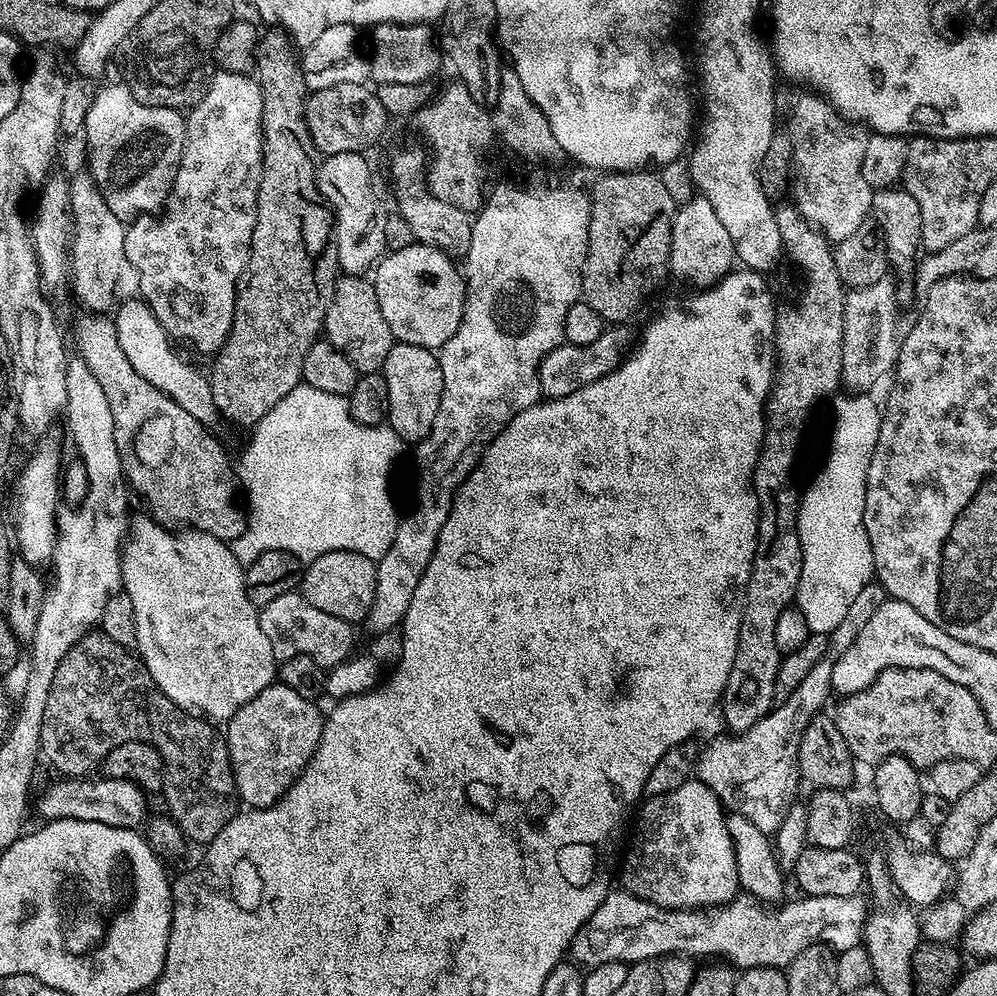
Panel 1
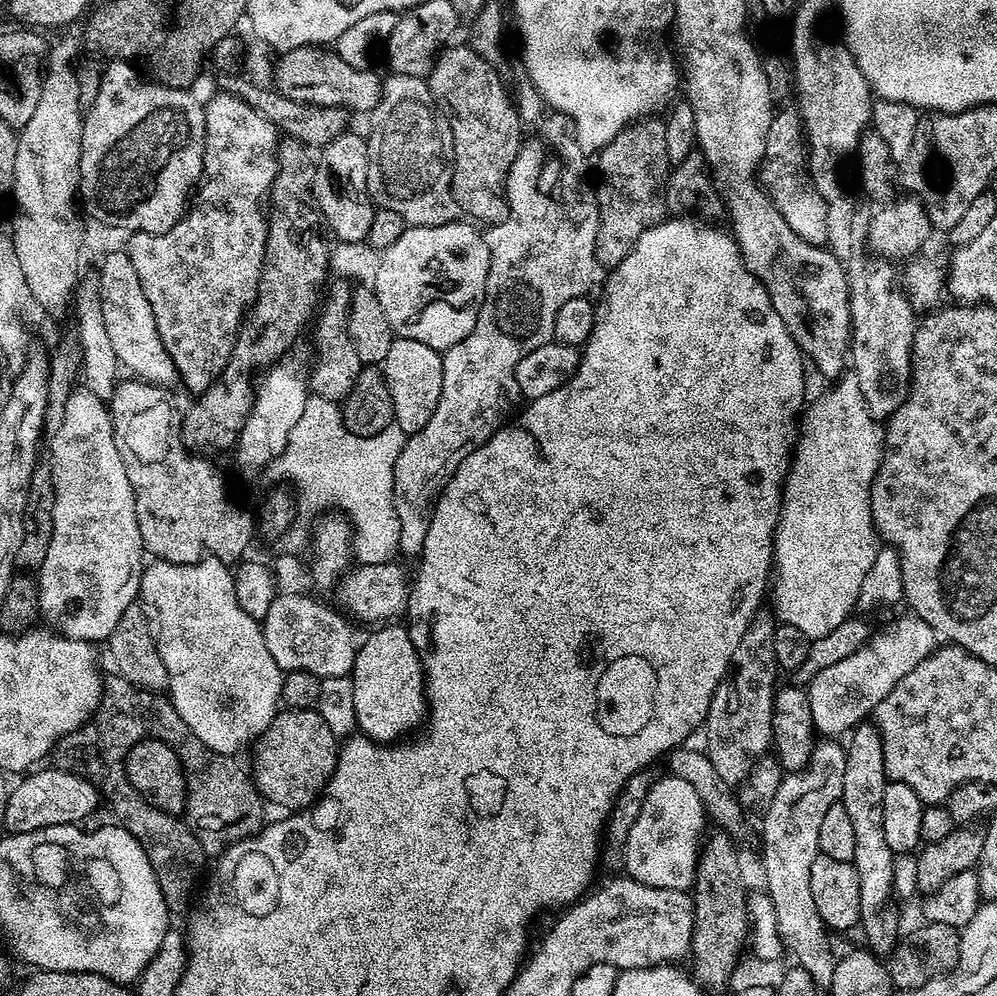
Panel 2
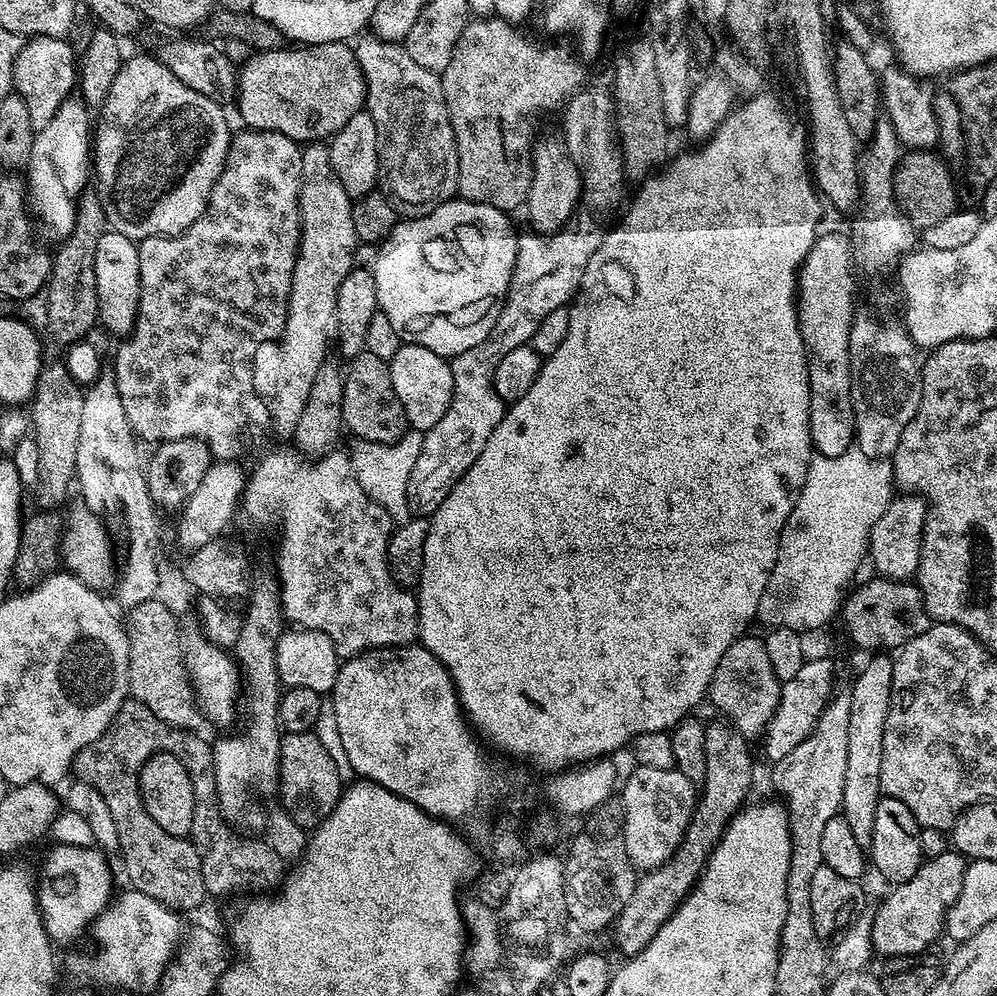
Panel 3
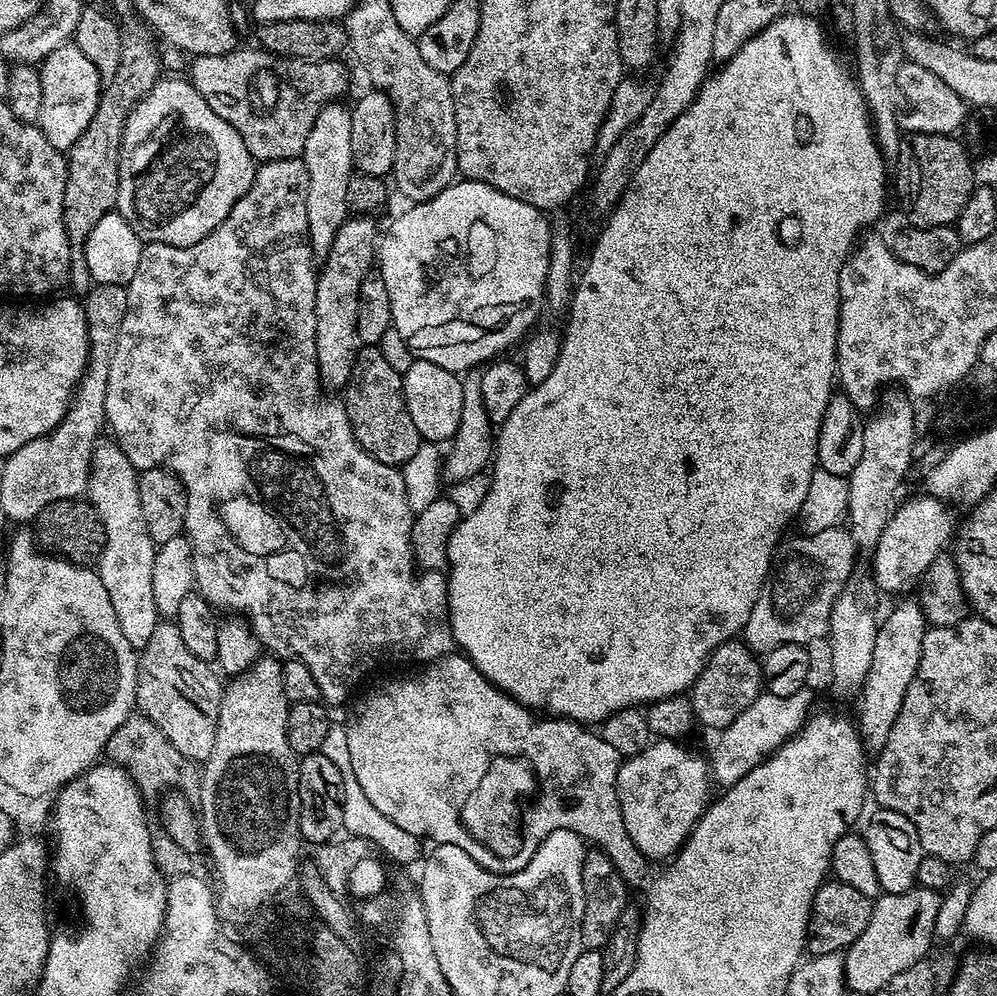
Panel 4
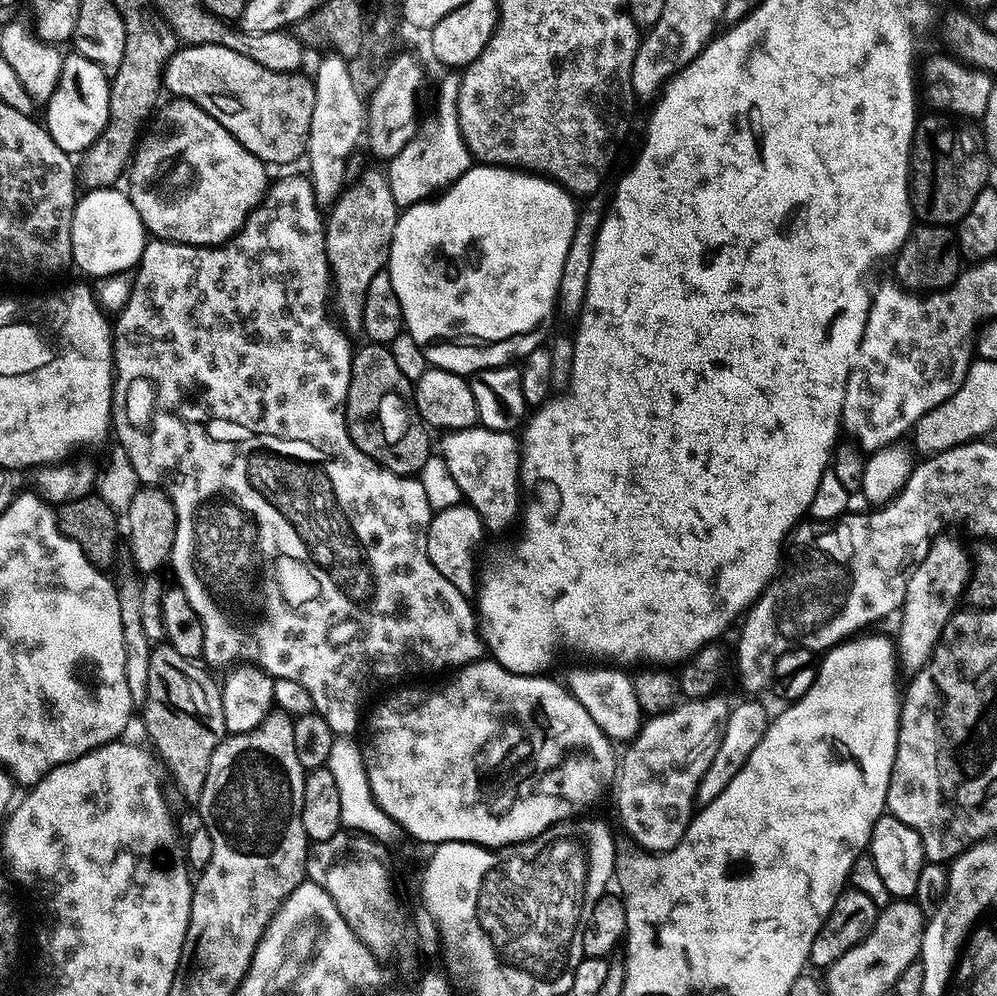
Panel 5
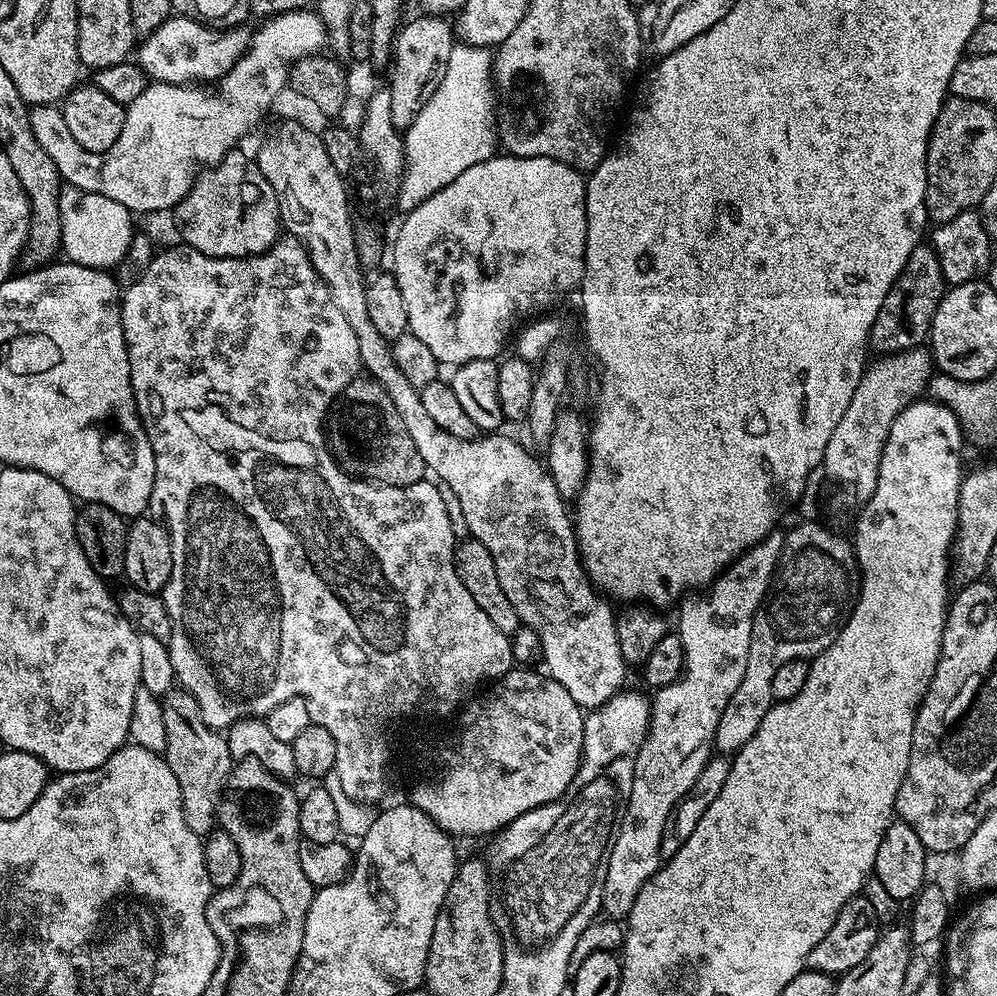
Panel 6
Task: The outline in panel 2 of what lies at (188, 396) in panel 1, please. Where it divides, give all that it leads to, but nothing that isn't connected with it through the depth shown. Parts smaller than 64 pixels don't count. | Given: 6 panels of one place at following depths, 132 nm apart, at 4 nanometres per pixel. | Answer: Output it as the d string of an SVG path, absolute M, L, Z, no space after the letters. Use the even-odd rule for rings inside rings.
M127 251L105 254L98 271L97 288L102 304L102 322L105 323L109 341L113 345L114 354L118 355L121 367L127 371L129 369L129 373L137 379L156 387L168 388L172 382L174 384L178 378L176 367L158 334L153 310L142 291L138 273L134 271L134 262L130 262Z

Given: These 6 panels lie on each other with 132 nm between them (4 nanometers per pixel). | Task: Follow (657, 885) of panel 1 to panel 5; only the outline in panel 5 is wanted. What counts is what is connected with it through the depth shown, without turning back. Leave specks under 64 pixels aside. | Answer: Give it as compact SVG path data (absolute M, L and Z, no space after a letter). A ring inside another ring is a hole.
M719 694L706 696L702 700L685 699L668 712L648 716L640 725L640 733L625 747L628 749L619 757L614 781L616 812L625 830L637 840L635 843L641 849L669 852L684 836L694 815L696 787L702 774L706 774L706 766L710 766L710 761L718 751L718 742L722 742L729 711L730 704Z

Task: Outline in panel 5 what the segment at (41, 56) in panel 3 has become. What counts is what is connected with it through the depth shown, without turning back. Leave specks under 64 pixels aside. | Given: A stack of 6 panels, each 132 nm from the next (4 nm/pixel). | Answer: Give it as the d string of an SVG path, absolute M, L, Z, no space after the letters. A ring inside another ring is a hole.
M75 54L64 56L58 86L46 101L48 108L46 127L50 138L58 142L62 151L69 154L83 154L102 134L102 130L108 124L111 89L109 73L104 72L102 66L90 62L90 58L85 56Z

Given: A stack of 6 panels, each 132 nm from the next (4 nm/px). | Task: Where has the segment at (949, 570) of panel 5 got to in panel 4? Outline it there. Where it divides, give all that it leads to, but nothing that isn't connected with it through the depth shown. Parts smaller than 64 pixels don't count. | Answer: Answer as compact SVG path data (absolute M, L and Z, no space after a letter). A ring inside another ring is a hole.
M915 599L902 601L885 620L883 617L879 621L874 638L874 659L870 661L870 674L860 687L858 697L858 731L869 753L878 754L882 746L886 746L886 738L890 738L890 730L894 730L894 718L898 718L898 710L902 710L902 698L906 698L906 690L910 690L914 674L918 674L925 631L924 612Z

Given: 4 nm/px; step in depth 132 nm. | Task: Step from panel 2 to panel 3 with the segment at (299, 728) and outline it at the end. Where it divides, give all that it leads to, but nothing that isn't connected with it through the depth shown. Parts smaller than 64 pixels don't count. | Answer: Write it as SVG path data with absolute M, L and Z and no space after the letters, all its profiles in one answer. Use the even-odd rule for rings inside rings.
M315 731L287 733L280 741L280 791L282 807L305 830L315 830L336 809L342 795L342 781L334 759L322 746Z

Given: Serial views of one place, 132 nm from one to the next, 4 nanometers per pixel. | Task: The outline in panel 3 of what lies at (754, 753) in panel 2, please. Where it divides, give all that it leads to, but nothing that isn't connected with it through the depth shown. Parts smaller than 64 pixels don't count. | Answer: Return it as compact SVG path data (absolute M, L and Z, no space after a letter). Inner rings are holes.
M709 723L704 729L706 778L682 842L676 847L674 854L670 854L670 858L662 862L662 866L647 869L637 879L634 894L630 894L630 902L626 902L626 906L618 914L614 931L616 948L621 952L621 957L637 956L642 954L642 950L646 950L646 946L650 946L650 938L658 934L660 927L671 918L684 897L691 893L708 863L708 856L716 848L716 843L749 799L748 791L752 788L752 752L748 749L749 741L727 723L719 723Z

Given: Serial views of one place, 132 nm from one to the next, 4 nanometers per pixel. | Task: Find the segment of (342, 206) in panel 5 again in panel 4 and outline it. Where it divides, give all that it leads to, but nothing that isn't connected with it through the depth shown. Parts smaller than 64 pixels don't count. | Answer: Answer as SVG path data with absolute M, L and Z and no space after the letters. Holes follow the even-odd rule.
M356 214L345 220L334 236L328 255L323 259L316 277L314 326L316 327L316 357L323 387L343 390L354 370L354 358L362 347L358 338L358 302L362 282L373 271L378 256L378 232L374 219Z

